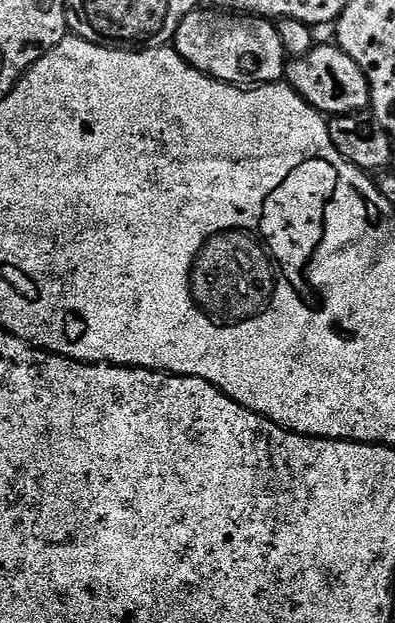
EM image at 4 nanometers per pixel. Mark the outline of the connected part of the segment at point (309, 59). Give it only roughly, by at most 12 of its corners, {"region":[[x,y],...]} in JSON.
{"region":[[319,44],[286,83],[328,117],[370,109],[361,66]]}

